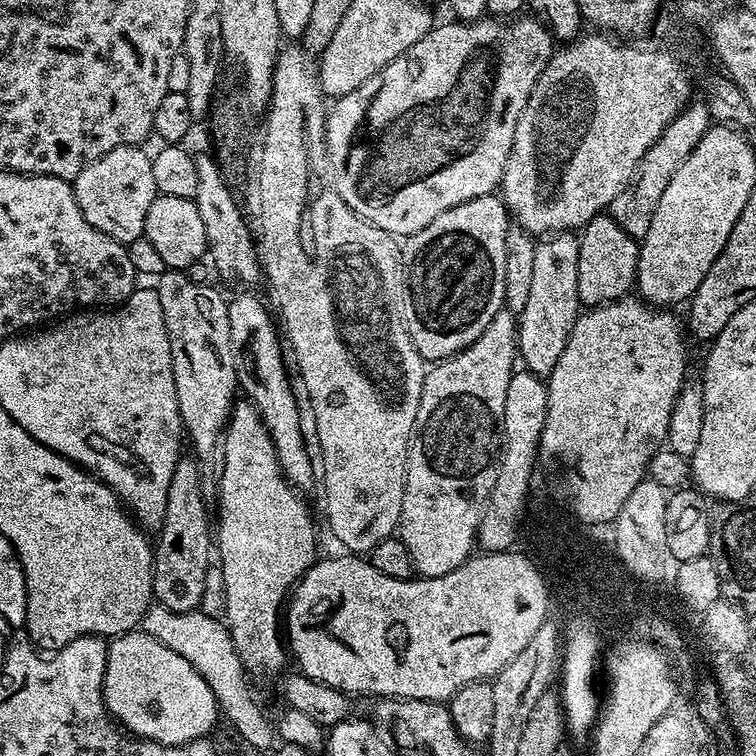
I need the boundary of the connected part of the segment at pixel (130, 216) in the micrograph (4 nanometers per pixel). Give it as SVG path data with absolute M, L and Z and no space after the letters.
M123 144L98 158L76 175L74 187L76 189L76 201L90 226L102 230L110 238L125 246L132 246L132 243L143 237L146 226L146 210L150 210L150 202L157 198L156 183L154 182L154 170L152 169L152 156L144 153L143 147L134 144Z

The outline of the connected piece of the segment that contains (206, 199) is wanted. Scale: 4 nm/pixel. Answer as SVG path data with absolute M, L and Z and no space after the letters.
M211 155L196 156L198 166L198 194L195 201L198 214L206 225L206 238L208 239L208 252L216 259L216 268L228 280L237 280L240 286L252 286L252 283L262 276L262 265L257 241L254 232L248 229L232 192L228 189L226 173Z

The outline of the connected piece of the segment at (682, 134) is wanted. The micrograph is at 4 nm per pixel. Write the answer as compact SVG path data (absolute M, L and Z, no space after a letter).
M704 102L696 103L689 103L669 122L666 130L662 130L662 134L656 139L654 146L650 146L650 150L646 150L640 168L636 171L635 181L629 184L627 190L622 194L618 194L618 198L614 198L610 215L632 236L642 238L646 234L646 230L650 230L650 220L654 218L654 210L658 210L658 198L662 198L666 186L670 186L670 178L674 178L674 170L678 170L678 166L682 166L682 162L686 162L686 158L690 158L690 154L694 150L694 146L698 146L702 134L708 132L710 127L708 105Z

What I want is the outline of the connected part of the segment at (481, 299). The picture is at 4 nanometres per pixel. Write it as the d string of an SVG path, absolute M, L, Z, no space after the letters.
M499 195L479 196L438 214L430 226L403 241L400 257L404 271L404 321L418 354L426 362L456 356L490 326L494 314L505 307L506 234L510 217Z

